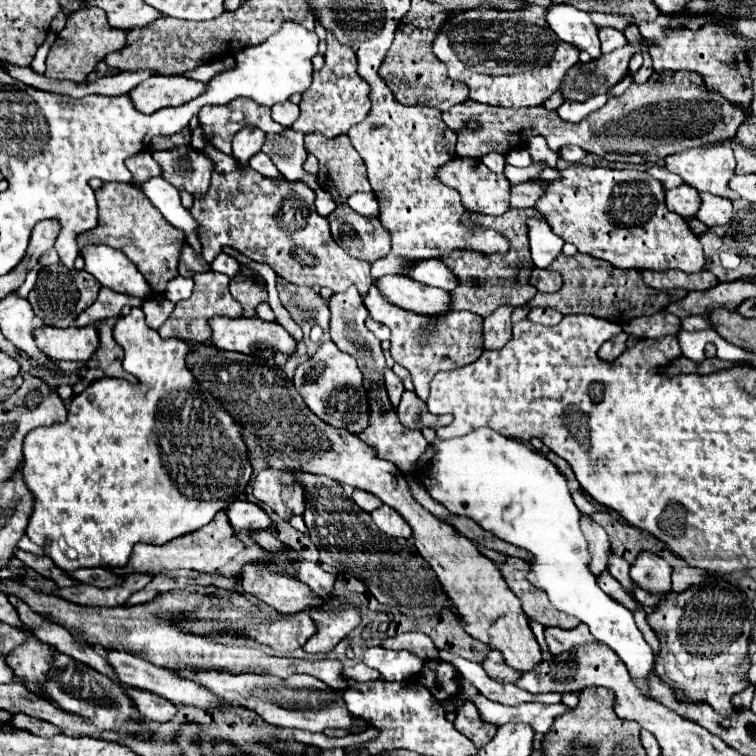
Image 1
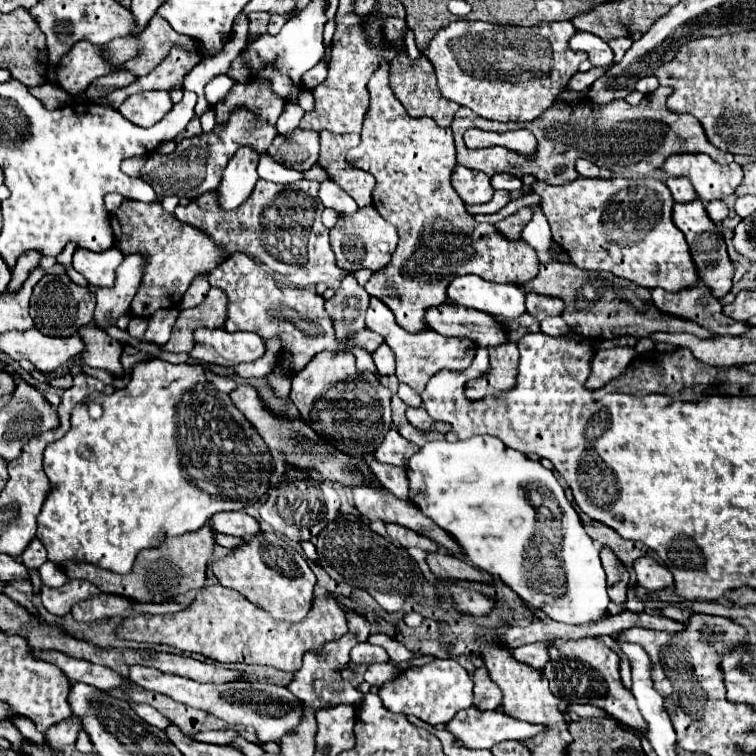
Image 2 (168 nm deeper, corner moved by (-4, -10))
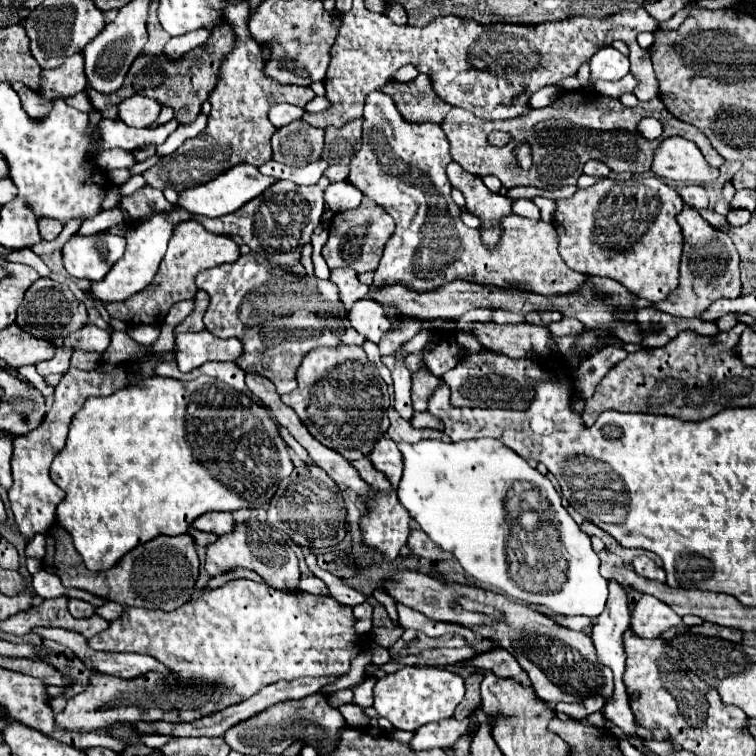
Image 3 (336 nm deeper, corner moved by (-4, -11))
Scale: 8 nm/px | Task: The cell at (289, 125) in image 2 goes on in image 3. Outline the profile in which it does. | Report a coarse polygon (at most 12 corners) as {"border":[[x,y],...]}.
{"border":[[281,103],[269,109],[271,123],[279,129],[301,119],[297,105]]}

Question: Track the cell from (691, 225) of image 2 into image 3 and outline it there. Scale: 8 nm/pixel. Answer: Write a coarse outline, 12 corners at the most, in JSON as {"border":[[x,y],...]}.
{"border":[[695,209],[683,233],[679,287],[653,304],[697,317],[739,297],[739,253]]}

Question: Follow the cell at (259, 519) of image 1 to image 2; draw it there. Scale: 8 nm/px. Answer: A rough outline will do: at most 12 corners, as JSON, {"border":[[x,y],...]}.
{"border":[[217,512],[215,532],[253,538],[259,522],[247,512]]}

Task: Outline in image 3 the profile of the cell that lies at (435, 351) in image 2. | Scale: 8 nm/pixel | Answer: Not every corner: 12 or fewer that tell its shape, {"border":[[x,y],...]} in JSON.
{"border":[[359,299],[347,319],[365,339],[379,343],[389,329],[381,303]]}

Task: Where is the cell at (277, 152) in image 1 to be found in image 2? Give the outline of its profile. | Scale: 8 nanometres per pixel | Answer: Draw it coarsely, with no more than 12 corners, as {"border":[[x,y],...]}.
{"border":[[279,134],[267,154],[297,172],[319,156],[319,134]]}

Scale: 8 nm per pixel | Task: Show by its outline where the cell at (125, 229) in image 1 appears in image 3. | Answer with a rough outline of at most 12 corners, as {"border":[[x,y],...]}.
{"border":[[197,221],[175,227],[167,255],[139,295],[107,313],[161,325],[197,293],[195,275],[239,259],[239,245]]}

